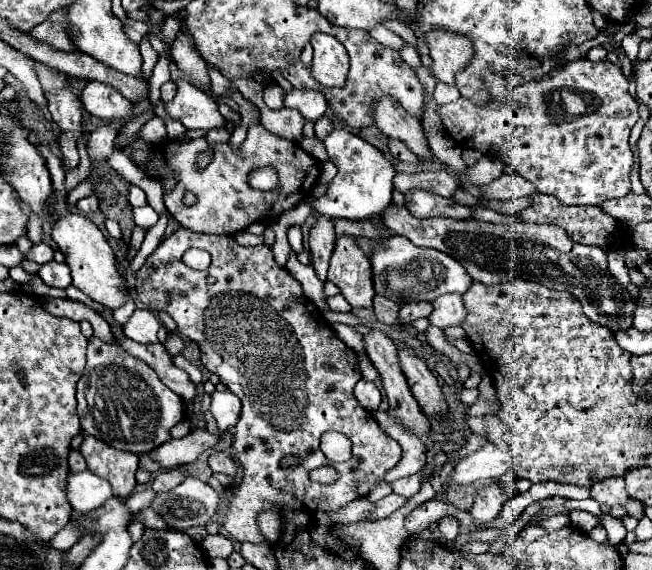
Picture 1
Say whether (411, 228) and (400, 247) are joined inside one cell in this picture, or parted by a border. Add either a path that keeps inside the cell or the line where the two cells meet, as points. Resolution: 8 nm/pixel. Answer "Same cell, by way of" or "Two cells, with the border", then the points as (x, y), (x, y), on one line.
Two cells, with the border (394, 234), (406, 237), (417, 247), (436, 249), (446, 253), (449, 257), (461, 263), (467, 270), (470, 278), (474, 280)

